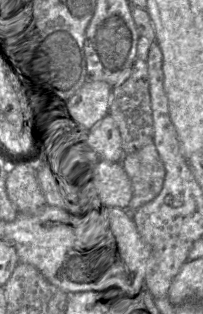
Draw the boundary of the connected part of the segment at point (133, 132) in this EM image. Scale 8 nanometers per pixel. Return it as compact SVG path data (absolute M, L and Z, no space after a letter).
M136 59L130 77L121 85L113 88L109 115L114 118L118 125L125 154L130 154L153 143L154 124L146 61Z

